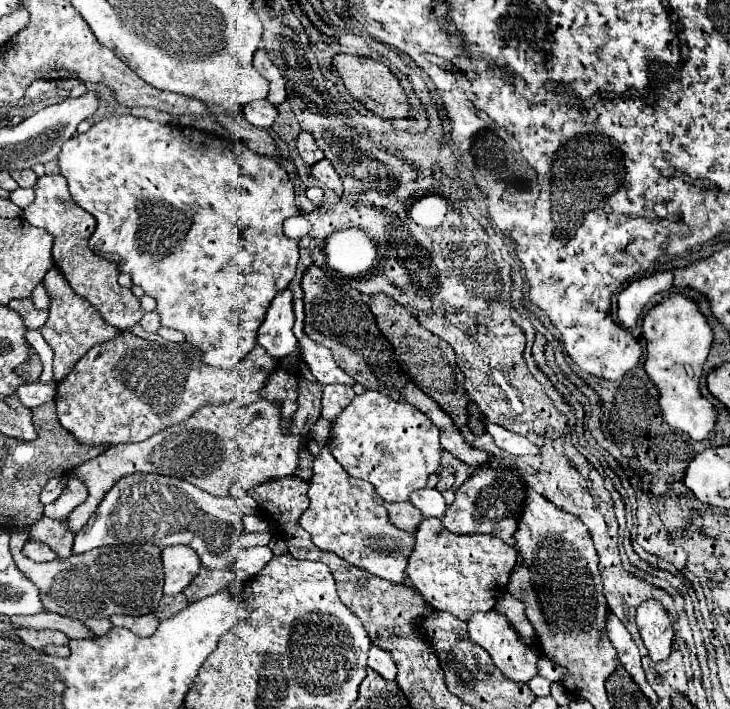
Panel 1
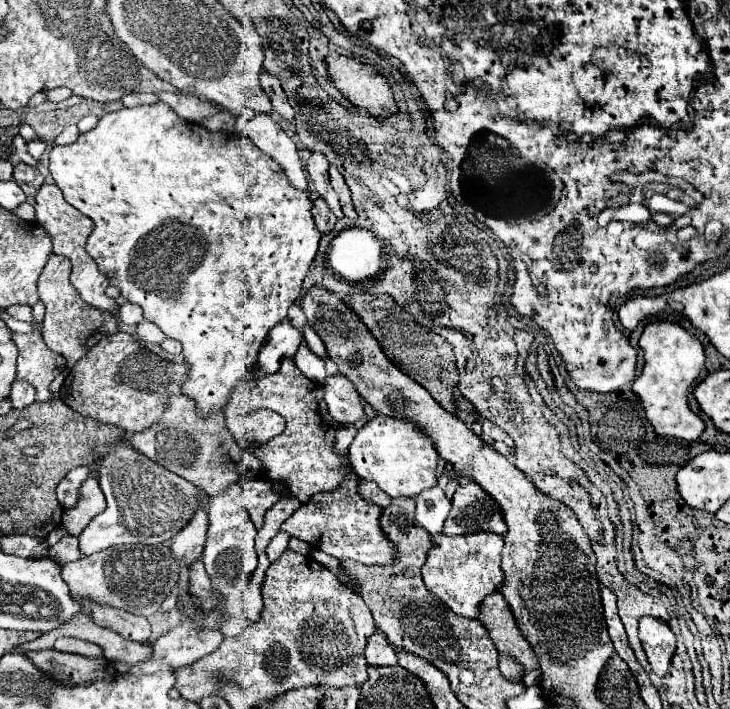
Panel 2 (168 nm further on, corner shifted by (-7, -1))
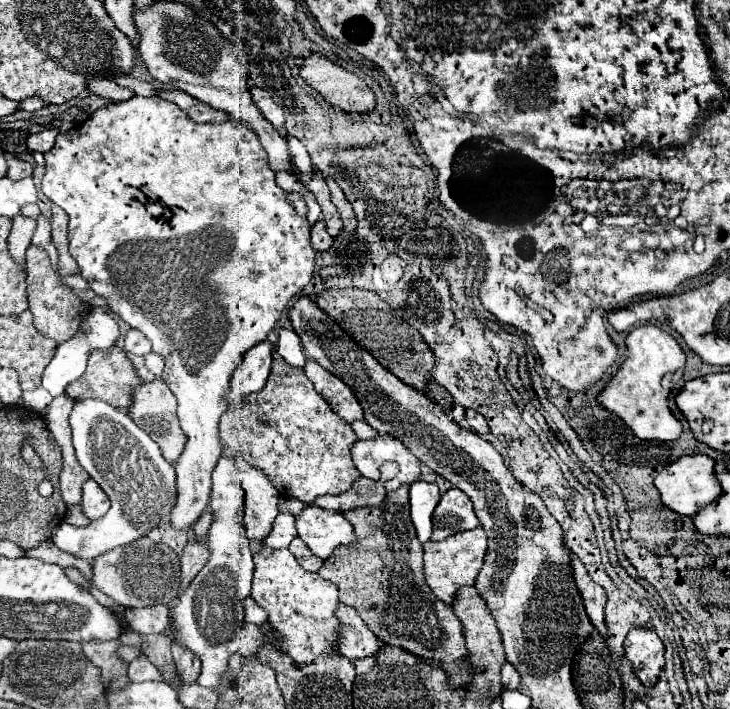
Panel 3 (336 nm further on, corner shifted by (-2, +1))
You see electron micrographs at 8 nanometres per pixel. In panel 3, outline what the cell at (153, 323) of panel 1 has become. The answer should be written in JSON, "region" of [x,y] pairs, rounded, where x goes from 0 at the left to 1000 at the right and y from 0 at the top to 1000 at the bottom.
{"region":[[[178,463],[175,471],[173,471],[173,488],[170,488],[170,494],[173,496],[181,496],[181,499],[200,502],[208,494],[208,482],[195,468]]]}

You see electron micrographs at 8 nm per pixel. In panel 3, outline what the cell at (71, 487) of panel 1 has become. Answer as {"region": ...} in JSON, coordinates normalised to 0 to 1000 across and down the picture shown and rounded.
{"region":[[[123,674],[121,680],[115,680],[112,685],[112,722],[129,733],[129,731],[137,731],[148,722],[151,717],[151,708],[148,708],[148,700],[142,697],[142,691]]]}

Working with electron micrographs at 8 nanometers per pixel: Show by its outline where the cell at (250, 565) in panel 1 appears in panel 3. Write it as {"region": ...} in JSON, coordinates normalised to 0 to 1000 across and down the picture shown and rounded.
{"region":[[[381,725],[375,733],[375,742],[370,753],[362,759],[364,773],[395,773],[395,767],[405,759],[405,742],[403,742],[403,728],[400,725]]]}

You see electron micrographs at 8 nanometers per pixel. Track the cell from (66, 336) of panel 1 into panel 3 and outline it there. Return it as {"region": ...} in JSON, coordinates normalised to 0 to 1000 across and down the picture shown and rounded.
{"region":[[[41,347],[36,353],[36,381],[38,381],[38,392],[36,392],[38,426],[41,426],[41,440],[47,443],[47,460],[52,463],[52,468],[58,468],[58,474],[71,477],[77,485],[88,485],[110,465],[110,457],[123,443],[126,432],[110,423],[99,412],[99,406],[82,395],[82,389],[68,372],[68,361],[63,358],[63,353],[52,347]]]}

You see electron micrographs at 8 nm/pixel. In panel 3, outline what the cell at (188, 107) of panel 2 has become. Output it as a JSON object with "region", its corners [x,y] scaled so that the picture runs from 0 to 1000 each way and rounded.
{"region":[[[162,107],[162,110],[156,110],[164,121],[175,121],[184,133],[189,133],[189,135],[214,135],[216,133],[216,127],[214,127],[214,121],[208,118],[208,116],[197,116],[197,113],[189,113],[189,110],[184,110],[184,107]]]}

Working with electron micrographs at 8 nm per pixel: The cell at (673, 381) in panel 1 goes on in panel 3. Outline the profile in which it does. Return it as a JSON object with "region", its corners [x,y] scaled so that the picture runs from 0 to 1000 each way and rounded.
{"region":[[[893,457],[868,463],[858,477],[858,488],[860,488],[860,505],[847,522],[847,528],[822,553],[819,567],[836,581],[847,584],[879,621],[904,621],[904,623],[929,621],[934,612],[934,595],[923,587],[923,581],[915,573],[918,547],[907,544],[907,530],[915,525],[923,525],[923,533],[937,530],[940,519],[937,494],[915,468]]]}

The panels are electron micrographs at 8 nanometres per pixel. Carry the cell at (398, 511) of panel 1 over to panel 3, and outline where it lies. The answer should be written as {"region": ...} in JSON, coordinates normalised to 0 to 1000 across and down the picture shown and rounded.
{"region":[[[551,685],[540,694],[529,697],[529,705],[521,714],[499,714],[499,717],[482,717],[474,719],[471,728],[482,736],[490,764],[482,770],[468,770],[458,784],[444,790],[444,798],[436,804],[447,818],[458,821],[466,832],[466,846],[477,855],[485,855],[493,866],[493,872],[504,880],[504,886],[532,911],[545,911],[570,928],[575,928],[581,937],[592,942],[605,942],[614,951],[614,968],[616,970],[644,970],[649,951],[655,951],[660,942],[652,942],[641,934],[641,914],[636,900],[636,883],[630,872],[622,866],[616,855],[611,855],[605,846],[600,846],[592,832],[581,821],[578,807],[578,767],[573,764],[573,756],[567,750],[567,739],[562,733],[562,717],[559,717],[559,685]]]}

